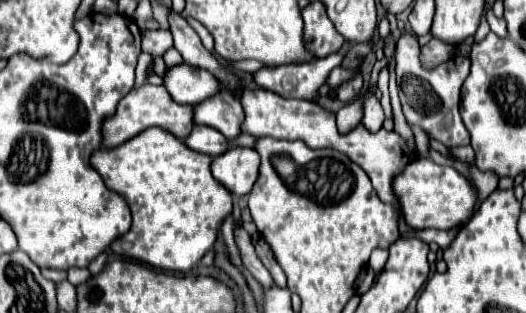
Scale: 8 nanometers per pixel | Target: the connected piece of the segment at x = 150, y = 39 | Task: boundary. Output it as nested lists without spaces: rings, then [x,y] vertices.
[[[148,30],[142,34],[142,50],[152,56],[162,56],[172,46],[170,30]]]

